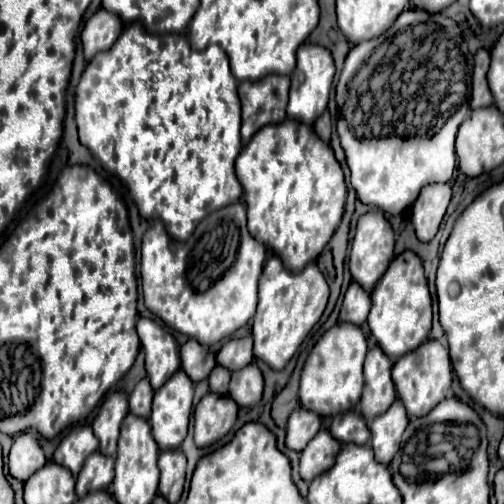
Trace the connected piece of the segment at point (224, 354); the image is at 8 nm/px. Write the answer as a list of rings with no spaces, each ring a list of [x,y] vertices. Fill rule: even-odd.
[[[242,337],[242,339],[230,339],[222,345],[222,349],[216,355],[218,365],[236,371],[246,367],[248,363],[252,363],[254,355],[252,355],[252,337]]]

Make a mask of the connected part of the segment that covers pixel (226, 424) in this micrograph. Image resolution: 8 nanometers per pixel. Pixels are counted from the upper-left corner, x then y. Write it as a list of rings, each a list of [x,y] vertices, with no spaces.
[[[206,393],[194,409],[194,441],[198,447],[208,447],[222,439],[236,421],[238,407],[230,395]]]

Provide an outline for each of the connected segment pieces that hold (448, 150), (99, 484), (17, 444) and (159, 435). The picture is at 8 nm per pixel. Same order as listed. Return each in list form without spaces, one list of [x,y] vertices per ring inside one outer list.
[[[464,103],[432,139],[356,139],[346,122],[338,123],[340,144],[350,167],[350,181],[360,201],[388,215],[398,215],[416,201],[424,185],[450,181],[456,169],[456,131],[469,109],[468,103]]]
[[[94,451],[86,461],[76,479],[76,493],[84,497],[96,489],[108,489],[114,475],[114,457],[108,457],[100,451]]]
[[[20,433],[14,437],[14,443],[8,455],[8,465],[10,465],[10,473],[16,479],[26,481],[44,463],[46,463],[44,451],[32,433]]]
[[[176,371],[176,375],[156,391],[150,425],[160,449],[180,447],[184,441],[192,413],[192,395],[194,385],[184,371]]]

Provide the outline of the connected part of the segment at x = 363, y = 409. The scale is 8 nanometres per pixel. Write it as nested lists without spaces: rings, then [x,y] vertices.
[[[372,347],[364,361],[364,391],[360,399],[360,413],[366,421],[384,413],[396,399],[396,389],[390,377],[392,359],[380,351],[380,347]]]

